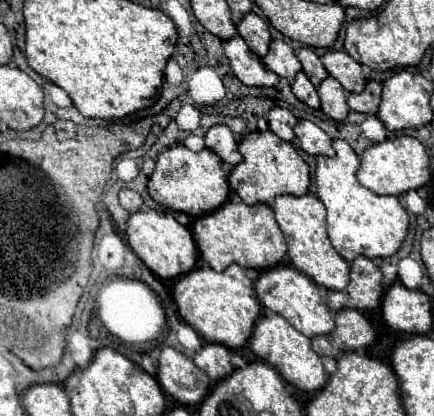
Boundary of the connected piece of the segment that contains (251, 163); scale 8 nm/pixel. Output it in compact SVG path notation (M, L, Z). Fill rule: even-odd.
M255 131L249 133L239 144L239 151L243 155L243 161L231 171L229 186L247 205L265 203L271 205L277 195L295 195L301 197L309 190L309 165L299 155L293 143L287 143L279 139L271 131Z

